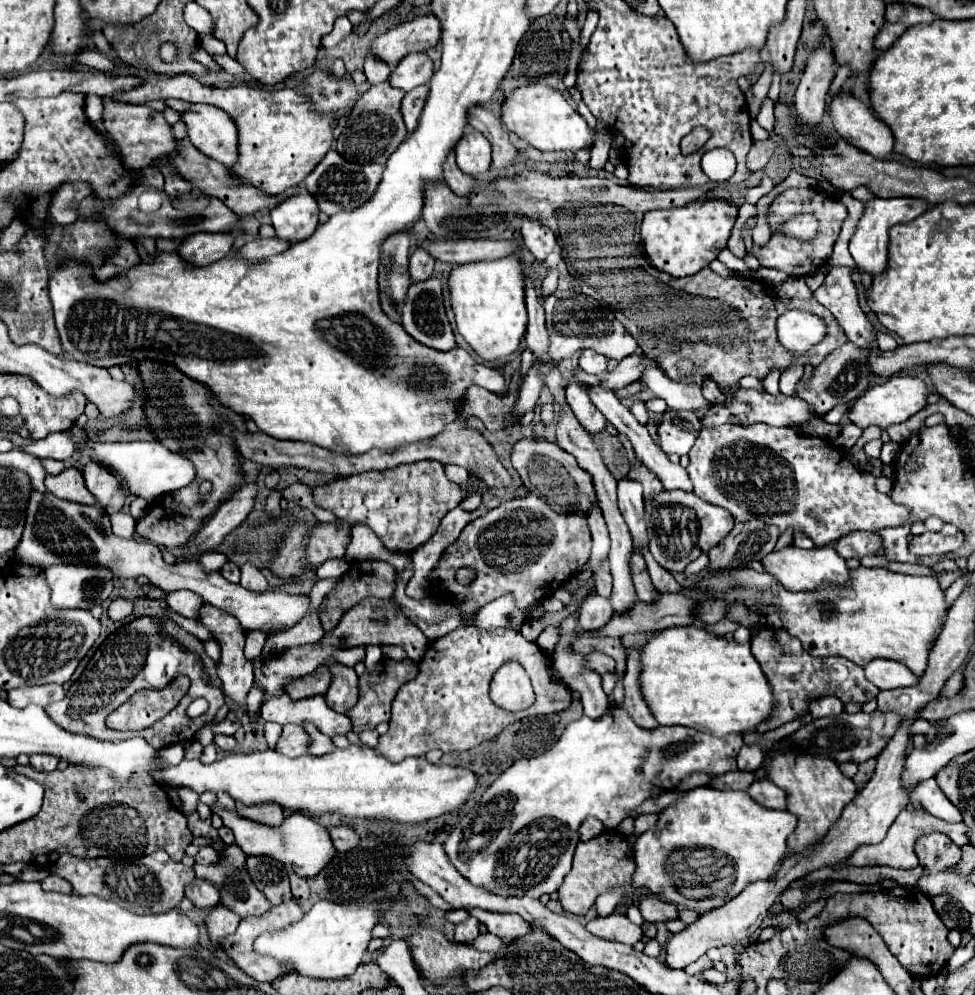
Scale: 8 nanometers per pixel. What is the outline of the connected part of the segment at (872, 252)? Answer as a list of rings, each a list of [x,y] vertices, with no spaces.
[[[873,197],[865,203],[865,211],[859,219],[859,225],[855,229],[855,235],[849,243],[849,251],[857,263],[859,269],[865,269],[871,277],[879,275],[887,267],[887,245],[889,245],[889,229],[897,223],[909,223],[911,219],[923,215],[929,209],[929,203],[923,199],[911,199],[911,197],[895,197],[895,199],[879,199]]]

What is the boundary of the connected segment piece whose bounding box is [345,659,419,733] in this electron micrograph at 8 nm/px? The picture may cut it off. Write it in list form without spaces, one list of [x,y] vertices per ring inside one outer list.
[[[381,659],[375,665],[375,671],[365,671],[359,677],[359,699],[357,699],[355,707],[345,713],[351,719],[351,723],[353,723],[353,731],[355,733],[363,733],[363,731],[375,729],[383,721],[389,721],[391,719],[391,703],[393,703],[395,693],[399,691],[401,685],[405,685],[405,681],[415,679],[417,671],[419,671],[419,667],[411,659],[403,659],[403,661]]]

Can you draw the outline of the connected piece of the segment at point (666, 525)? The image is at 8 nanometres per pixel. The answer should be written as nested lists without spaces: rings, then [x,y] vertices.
[[[663,489],[651,501],[645,503],[645,519],[647,519],[647,535],[649,535],[649,551],[655,561],[667,571],[683,571],[691,561],[695,561],[701,553],[715,547],[723,541],[731,527],[735,525],[733,517],[727,509],[705,503],[695,493],[687,491],[667,491]]]

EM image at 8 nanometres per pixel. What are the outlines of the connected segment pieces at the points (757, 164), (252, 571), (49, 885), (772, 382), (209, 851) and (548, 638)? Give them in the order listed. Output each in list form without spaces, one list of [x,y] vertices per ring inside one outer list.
[[[765,139],[765,141],[755,141],[751,151],[749,151],[749,159],[747,159],[747,167],[749,171],[759,171],[763,169],[769,159],[773,157],[773,153],[777,151],[779,143],[775,143],[773,139]]]
[[[247,562],[241,568],[240,585],[253,592],[265,592],[269,585],[262,572],[251,562]]]
[[[57,875],[45,877],[45,879],[41,881],[41,887],[43,887],[45,891],[57,891],[57,893],[71,893],[71,891],[73,891],[71,883],[69,883],[69,881],[63,881],[63,879],[57,877]]]
[[[778,370],[770,372],[762,381],[765,391],[772,395],[778,395],[779,392],[779,380],[781,373]]]
[[[201,847],[195,859],[197,859],[197,863],[201,863],[201,865],[213,865],[213,863],[219,861],[221,857],[219,857],[219,853],[217,853],[213,847]]]
[[[547,627],[547,629],[539,635],[537,645],[543,647],[543,651],[547,651],[547,655],[551,655],[553,649],[555,649],[555,645],[557,645],[557,641],[559,641],[559,631],[555,631],[555,627]]]

